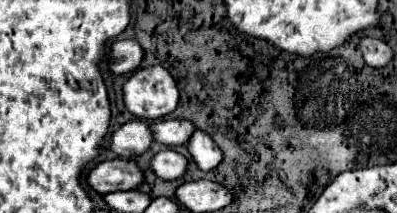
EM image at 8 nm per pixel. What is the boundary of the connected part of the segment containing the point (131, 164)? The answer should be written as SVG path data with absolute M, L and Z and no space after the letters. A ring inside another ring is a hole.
M112 159L98 163L90 175L88 183L98 193L114 193L114 191L128 191L142 185L144 173L138 167L136 161L124 161L124 159Z

